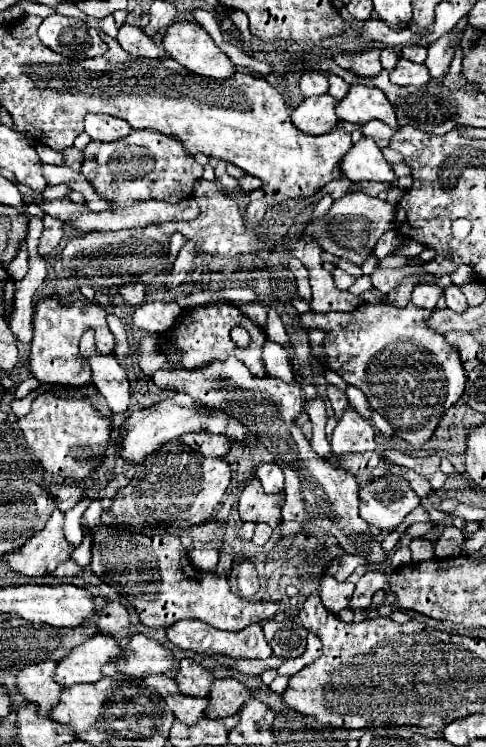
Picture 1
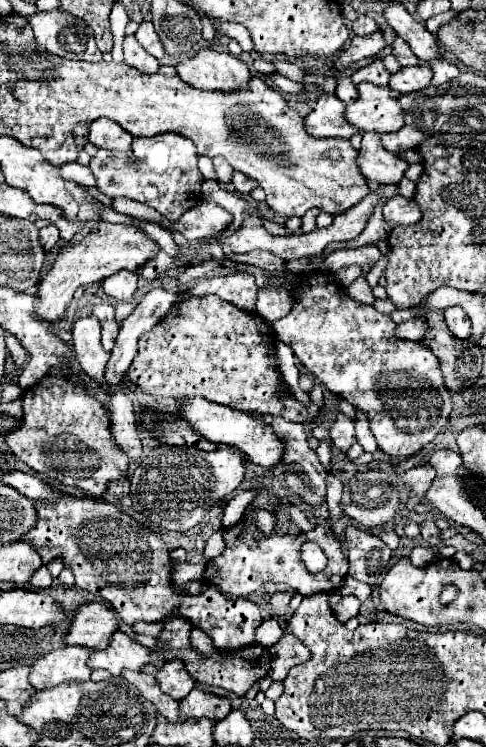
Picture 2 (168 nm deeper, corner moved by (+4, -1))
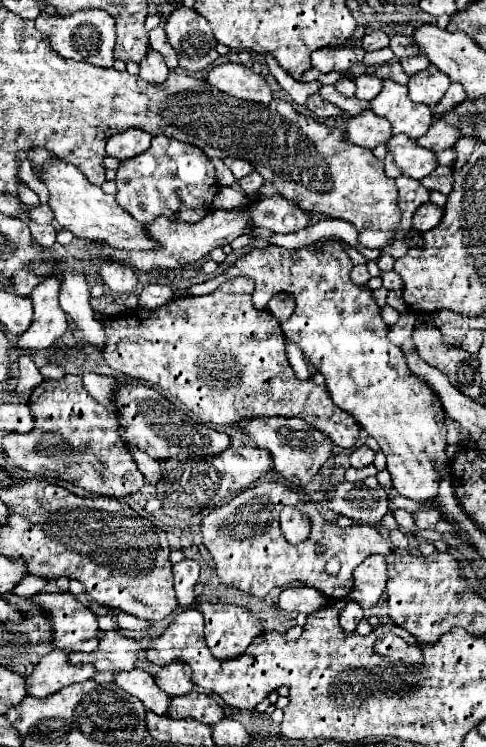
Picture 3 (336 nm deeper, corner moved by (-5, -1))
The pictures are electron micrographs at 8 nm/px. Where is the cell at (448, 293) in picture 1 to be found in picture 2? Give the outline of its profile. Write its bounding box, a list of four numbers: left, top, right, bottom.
[444,306,470,338]

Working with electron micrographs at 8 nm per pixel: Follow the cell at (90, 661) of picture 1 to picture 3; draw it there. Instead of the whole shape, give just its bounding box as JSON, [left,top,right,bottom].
[25,650,95,698]

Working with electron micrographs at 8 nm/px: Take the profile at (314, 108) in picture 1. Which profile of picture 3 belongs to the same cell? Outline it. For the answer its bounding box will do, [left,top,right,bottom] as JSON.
[345,112,391,148]

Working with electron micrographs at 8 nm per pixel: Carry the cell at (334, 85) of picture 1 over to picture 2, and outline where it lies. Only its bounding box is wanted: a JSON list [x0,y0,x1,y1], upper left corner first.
[336,78,356,104]

